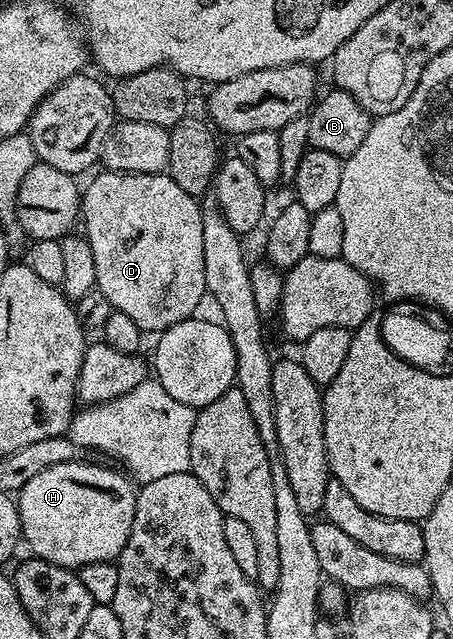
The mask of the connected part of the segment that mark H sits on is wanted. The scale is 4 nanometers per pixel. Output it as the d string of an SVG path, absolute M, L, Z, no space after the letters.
M73 460L60 466L48 466L48 470L40 470L40 474L28 478L26 485L16 493L25 547L30 547L37 559L71 570L83 568L88 562L117 561L128 542L134 517L136 492L133 487L130 489L131 481L121 471L113 472L102 464L86 463Z

